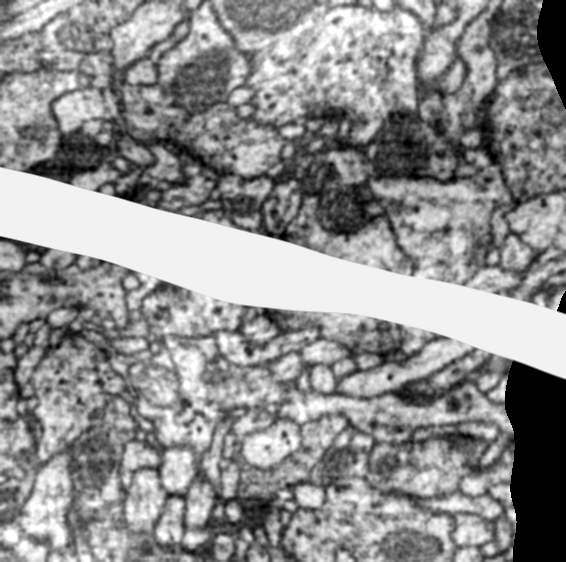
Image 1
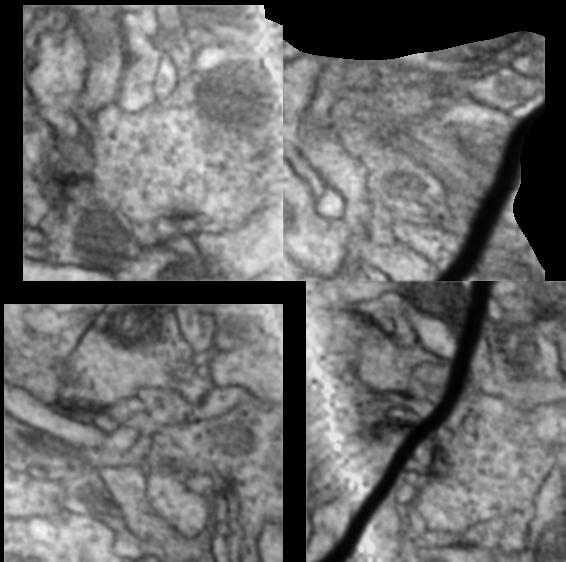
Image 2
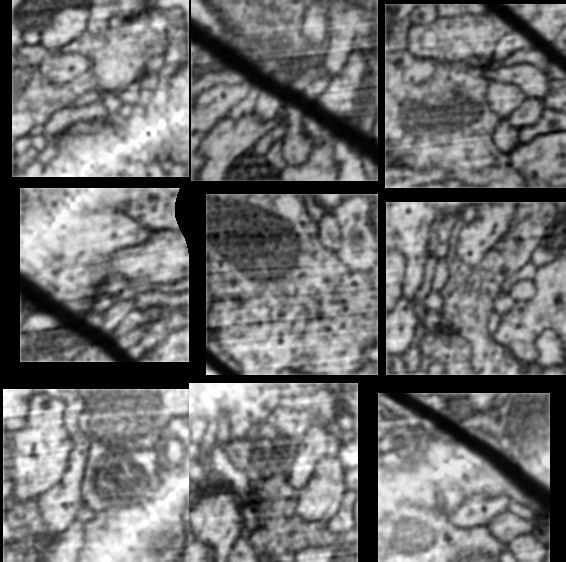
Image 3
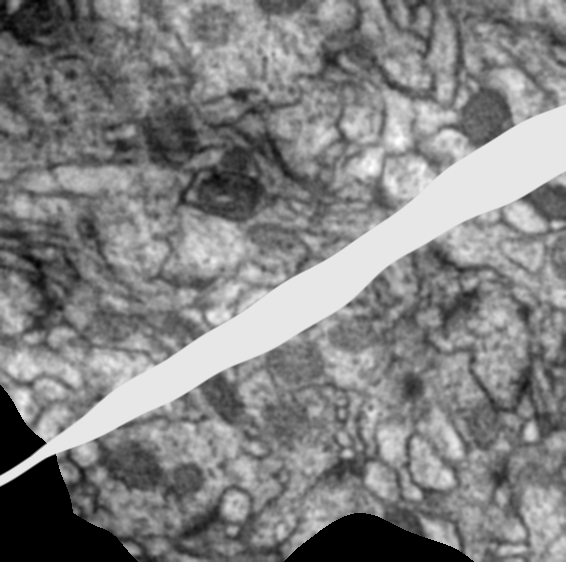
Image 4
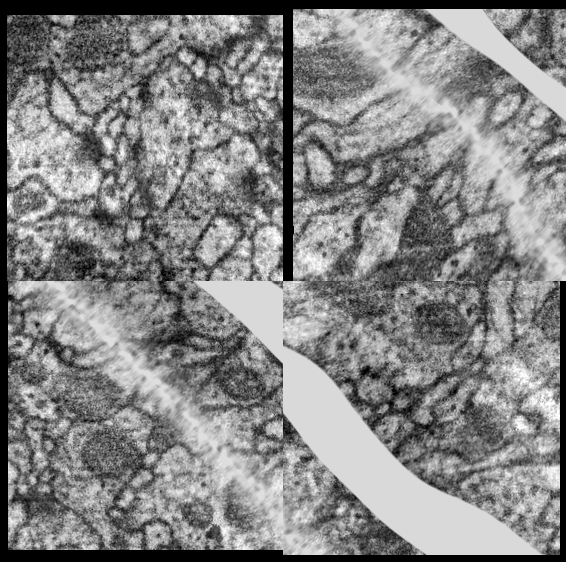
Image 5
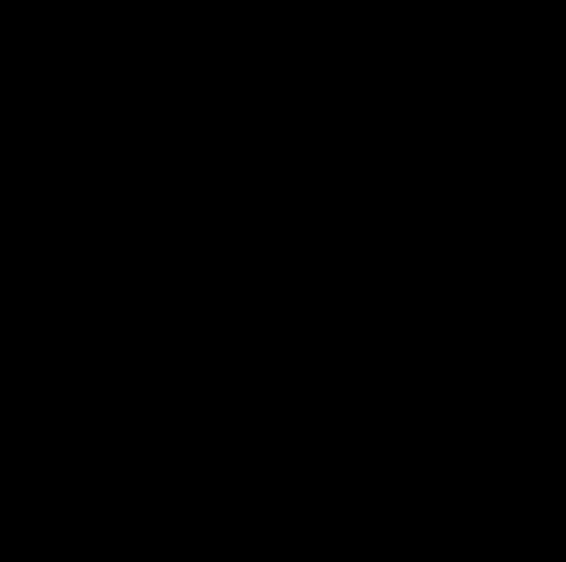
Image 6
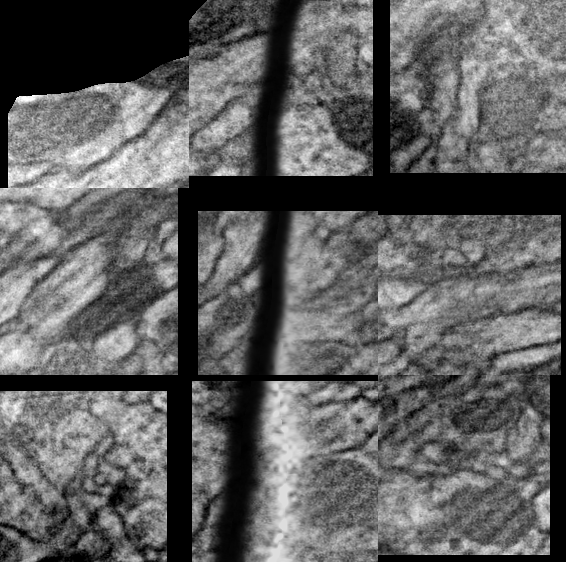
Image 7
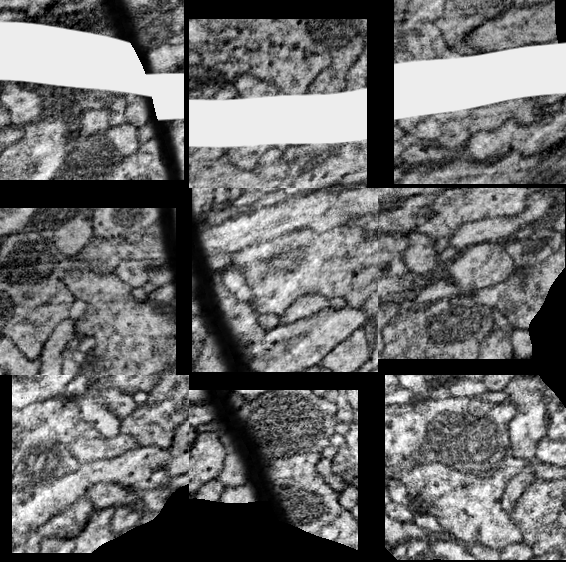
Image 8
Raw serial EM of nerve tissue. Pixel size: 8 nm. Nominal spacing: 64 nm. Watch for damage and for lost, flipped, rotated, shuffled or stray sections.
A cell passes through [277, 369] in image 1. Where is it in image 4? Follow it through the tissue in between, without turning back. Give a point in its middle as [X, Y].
[232, 290]

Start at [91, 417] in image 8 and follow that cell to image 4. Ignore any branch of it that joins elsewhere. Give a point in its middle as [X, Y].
[530, 434]

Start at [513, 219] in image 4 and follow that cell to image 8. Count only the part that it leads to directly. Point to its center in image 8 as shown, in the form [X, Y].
[75, 234]

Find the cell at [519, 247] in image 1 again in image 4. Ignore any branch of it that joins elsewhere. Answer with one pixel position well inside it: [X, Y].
[97, 325]

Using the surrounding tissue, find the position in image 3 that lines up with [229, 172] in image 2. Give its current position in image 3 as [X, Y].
[261, 320]

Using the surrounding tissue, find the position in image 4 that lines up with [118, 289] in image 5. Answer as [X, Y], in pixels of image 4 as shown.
[229, 229]

